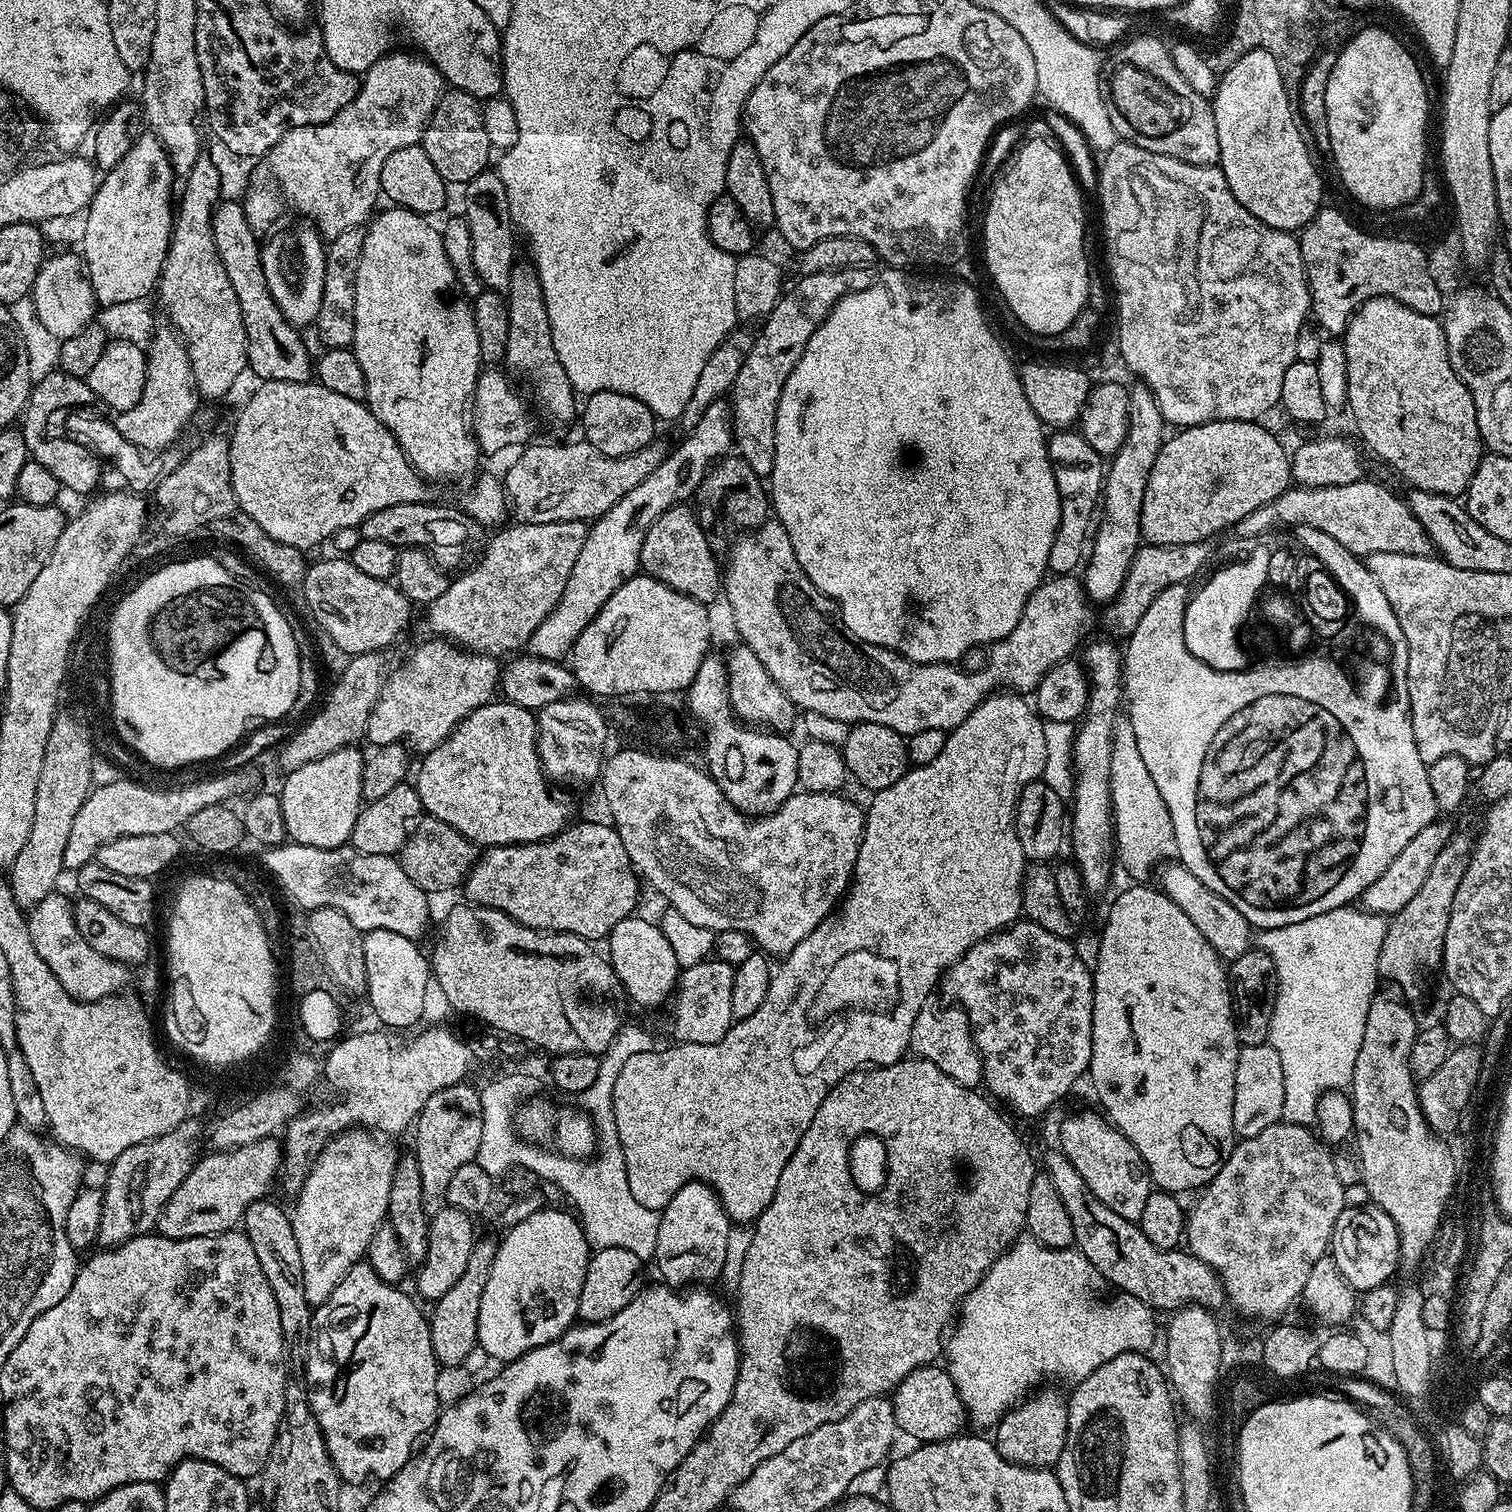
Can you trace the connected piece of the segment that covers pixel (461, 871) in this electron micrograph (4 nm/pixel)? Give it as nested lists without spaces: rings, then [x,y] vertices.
[[[424,814],[414,826],[410,838],[402,845],[398,853],[402,870],[406,870],[406,878],[414,882],[423,892],[448,892],[451,888],[459,889],[468,879],[468,871],[476,865],[478,859],[477,845],[468,840],[454,826],[442,822],[438,818]]]

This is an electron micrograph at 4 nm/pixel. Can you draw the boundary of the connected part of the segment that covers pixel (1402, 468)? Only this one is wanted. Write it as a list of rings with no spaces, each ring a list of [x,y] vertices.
[[[1373,296],[1352,315],[1343,340],[1348,408],[1365,446],[1412,484],[1408,486],[1415,491],[1463,497],[1480,465],[1482,441],[1472,392],[1450,366],[1443,323],[1435,316],[1418,314],[1389,296]]]

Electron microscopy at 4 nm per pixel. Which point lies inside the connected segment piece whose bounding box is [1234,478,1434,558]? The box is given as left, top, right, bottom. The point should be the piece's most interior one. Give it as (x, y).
(1367, 518)

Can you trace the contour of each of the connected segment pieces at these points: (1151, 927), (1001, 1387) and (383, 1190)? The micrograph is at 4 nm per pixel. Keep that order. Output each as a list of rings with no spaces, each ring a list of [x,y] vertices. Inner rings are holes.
[[[1159,887],[1126,889],[1109,906],[1104,929],[1100,932],[1100,949],[1096,952],[1096,968],[1094,964],[1092,972],[1092,1053],[1088,1072],[1090,1077],[1092,1076],[1093,1086],[1096,1087],[1096,1096],[1100,1099],[1099,1107],[1106,1113],[1107,1119],[1119,1128],[1120,1133],[1138,1150],[1157,1189],[1173,1194],[1188,1192],[1191,1188],[1200,1190],[1218,1174],[1222,1163],[1220,1148],[1227,1149],[1234,1140],[1234,1070],[1238,1070],[1241,1047],[1236,1038],[1236,1021],[1232,1018],[1232,990],[1225,961],[1187,914]]]
[[[1028,1234],[1021,1235],[1019,1238],[1013,1240],[1000,1253],[999,1258],[988,1267],[988,1271],[984,1273],[984,1277],[978,1282],[978,1286],[974,1286],[974,1290],[970,1290],[970,1294],[964,1297],[962,1303],[959,1305],[958,1319],[955,1321],[954,1327],[951,1329],[950,1335],[946,1340],[946,1356],[948,1352],[946,1370],[951,1374],[952,1381],[956,1383],[956,1389],[962,1398],[970,1420],[973,1420],[976,1424],[995,1426],[999,1424],[1000,1417],[1009,1408],[1016,1407],[1017,1404],[1021,1403],[1031,1393],[1028,1391],[1035,1384],[1040,1384],[1043,1380],[1050,1379],[1051,1376],[1061,1376],[1064,1380],[1079,1382],[1085,1380],[1090,1374],[1094,1374],[1094,1370],[1098,1370],[1098,1366],[1110,1362],[1110,1358],[1114,1358],[1118,1354],[1122,1354],[1123,1352],[1147,1353],[1149,1351],[1148,1347],[1156,1340],[1156,1320],[1152,1317],[1155,1316],[1153,1309],[1143,1304],[1138,1298],[1127,1294],[1116,1294],[1113,1300],[1096,1300],[1095,1294],[1092,1293],[1092,1279],[1097,1279],[1097,1276],[1098,1273],[1092,1267],[1091,1262],[1075,1247],[1047,1248],[1039,1240]]]
[[[353,1126],[336,1133],[312,1163],[310,1174],[295,1197],[296,1205],[290,1208],[290,1215],[294,1238],[298,1238],[298,1254],[302,1254],[302,1278],[309,1305],[327,1305],[338,1282],[342,1282],[350,1269],[365,1259],[370,1238],[374,1238],[380,1225],[385,1223],[390,1188],[398,1167],[398,1151],[388,1140],[391,1139],[387,1135],[377,1134],[364,1126]]]

